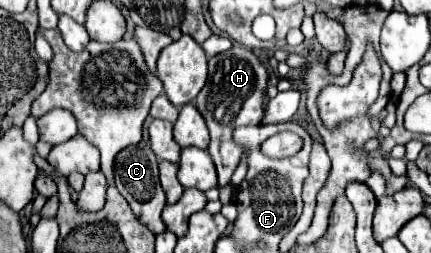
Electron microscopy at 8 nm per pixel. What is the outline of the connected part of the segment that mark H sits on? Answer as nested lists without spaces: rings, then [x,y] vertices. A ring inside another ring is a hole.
[[[238,43],[232,45],[232,49],[210,57],[208,59],[208,81],[202,87],[202,91],[196,97],[196,107],[206,119],[206,125],[210,129],[210,147],[208,153],[214,159],[216,171],[218,171],[218,185],[226,185],[240,163],[244,155],[244,147],[240,147],[232,139],[232,131],[240,125],[260,125],[264,117],[266,107],[266,87],[268,87],[268,69],[258,59],[258,55],[248,49],[240,47]]]

